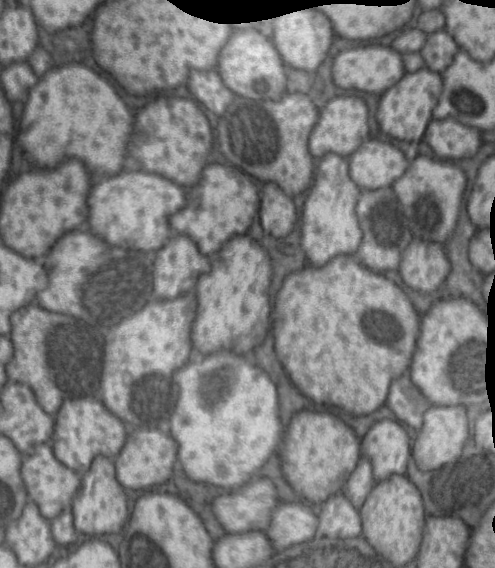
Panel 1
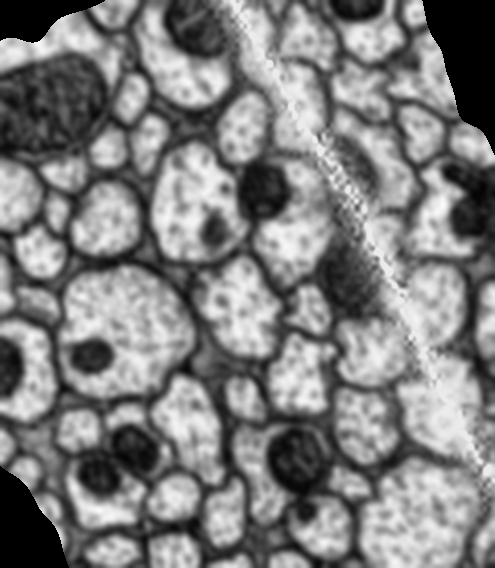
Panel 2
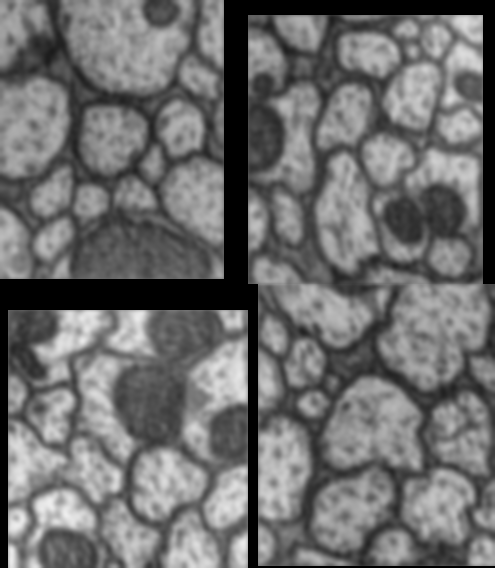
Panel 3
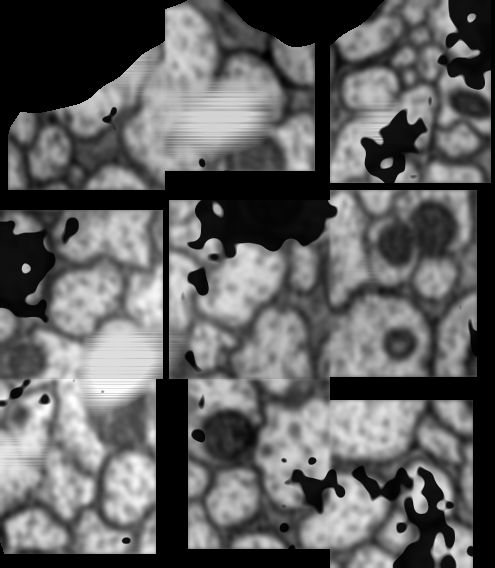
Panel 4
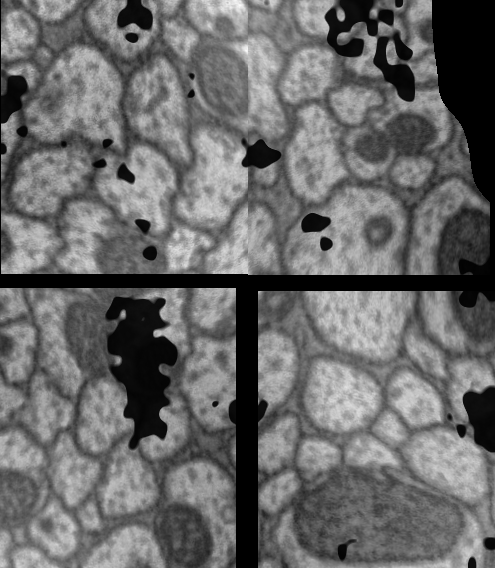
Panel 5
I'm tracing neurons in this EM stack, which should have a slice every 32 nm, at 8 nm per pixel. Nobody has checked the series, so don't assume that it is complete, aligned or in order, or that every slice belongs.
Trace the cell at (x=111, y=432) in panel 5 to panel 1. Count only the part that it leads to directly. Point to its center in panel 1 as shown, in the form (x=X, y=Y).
(x=85, y=427)

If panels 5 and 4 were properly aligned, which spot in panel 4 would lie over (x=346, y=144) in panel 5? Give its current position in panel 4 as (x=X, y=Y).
(x=369, y=241)

